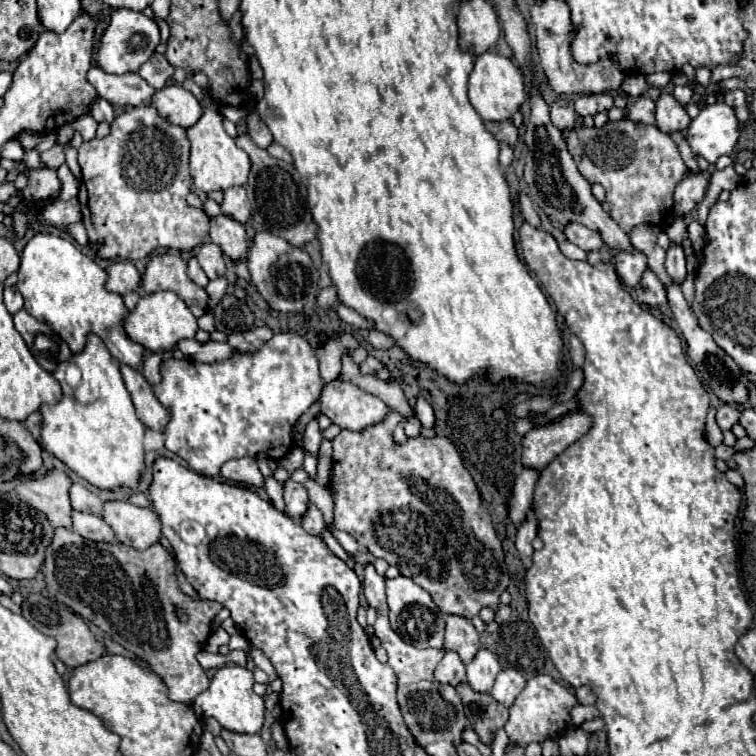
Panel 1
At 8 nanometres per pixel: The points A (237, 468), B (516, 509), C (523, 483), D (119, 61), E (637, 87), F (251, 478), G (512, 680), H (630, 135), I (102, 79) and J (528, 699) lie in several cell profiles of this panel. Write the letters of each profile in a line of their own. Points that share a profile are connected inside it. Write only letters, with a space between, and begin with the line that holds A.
A F
B C
D
E
G
H
I
J

